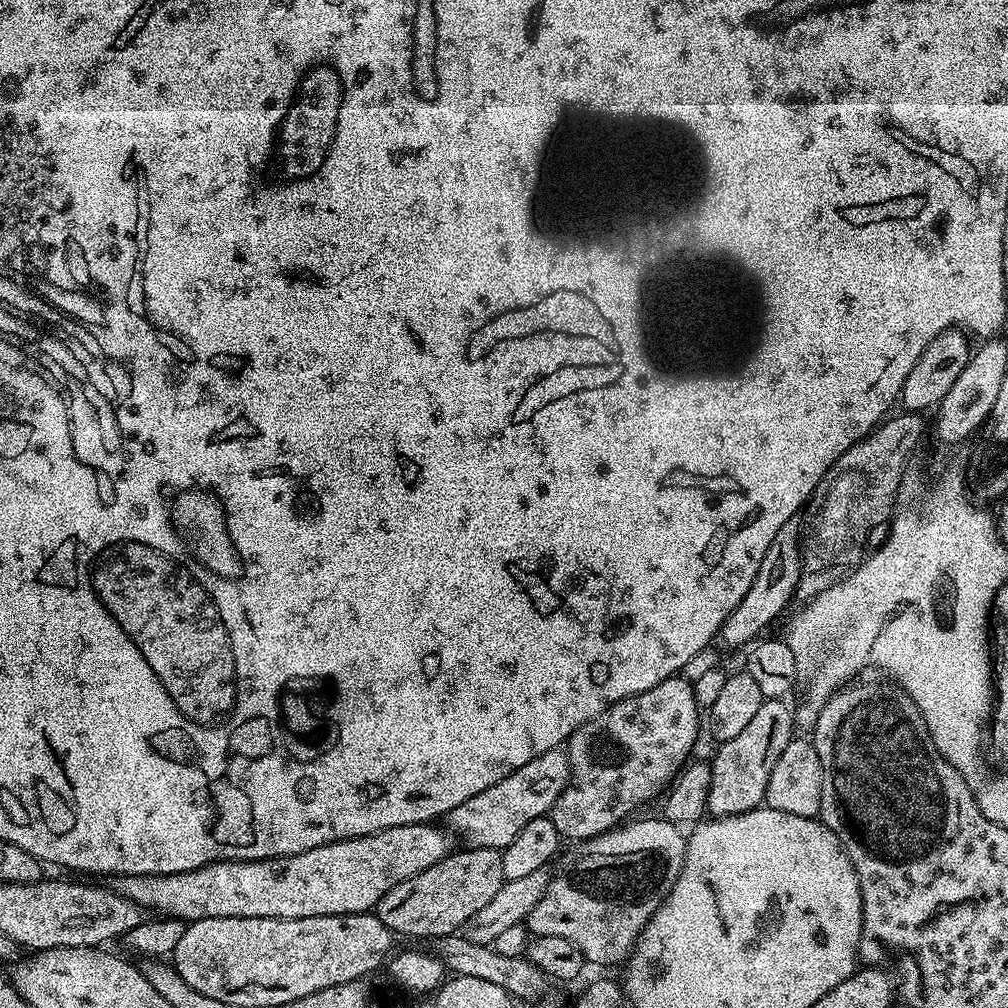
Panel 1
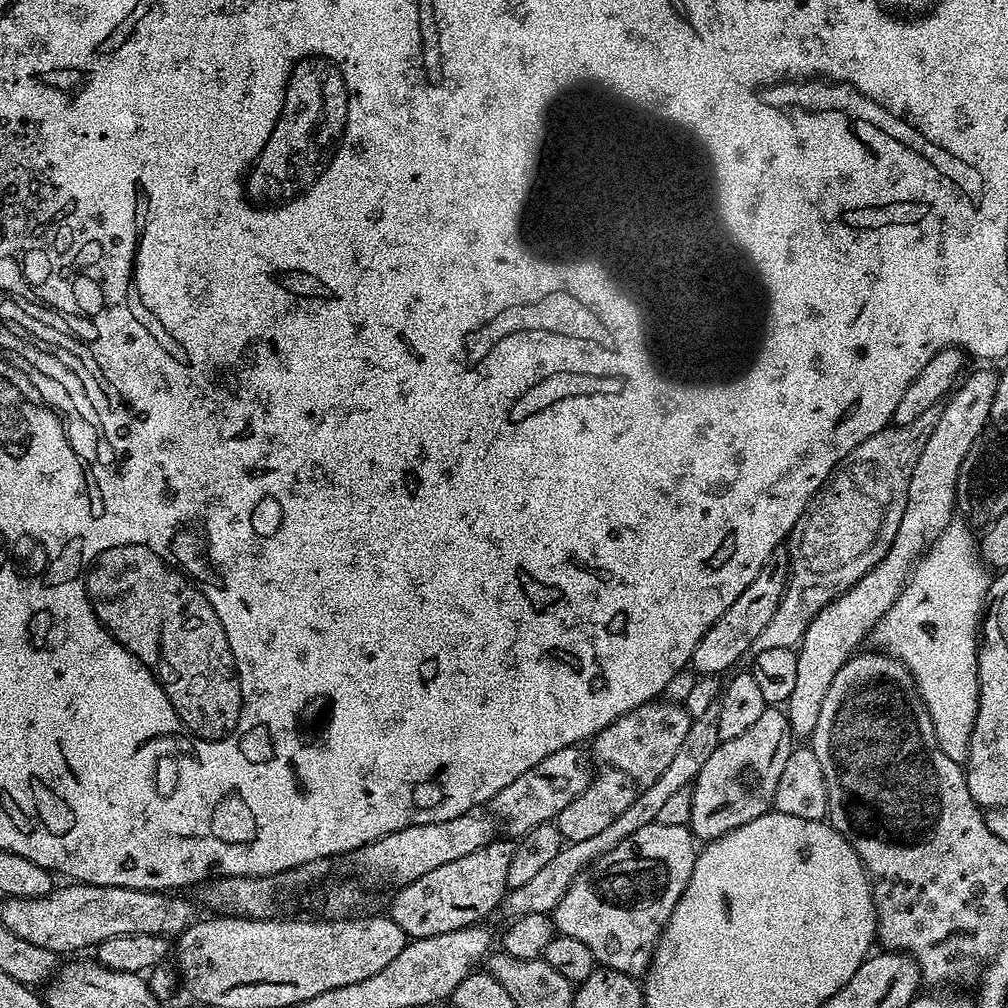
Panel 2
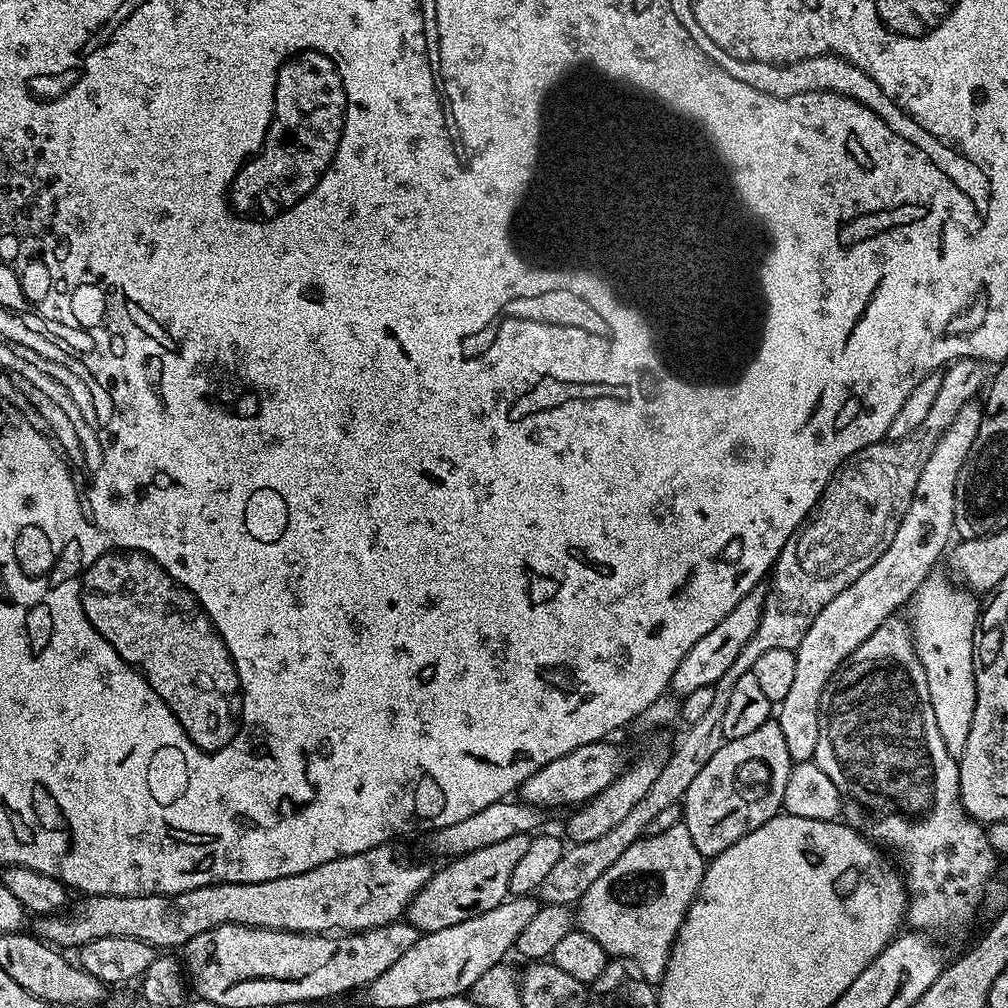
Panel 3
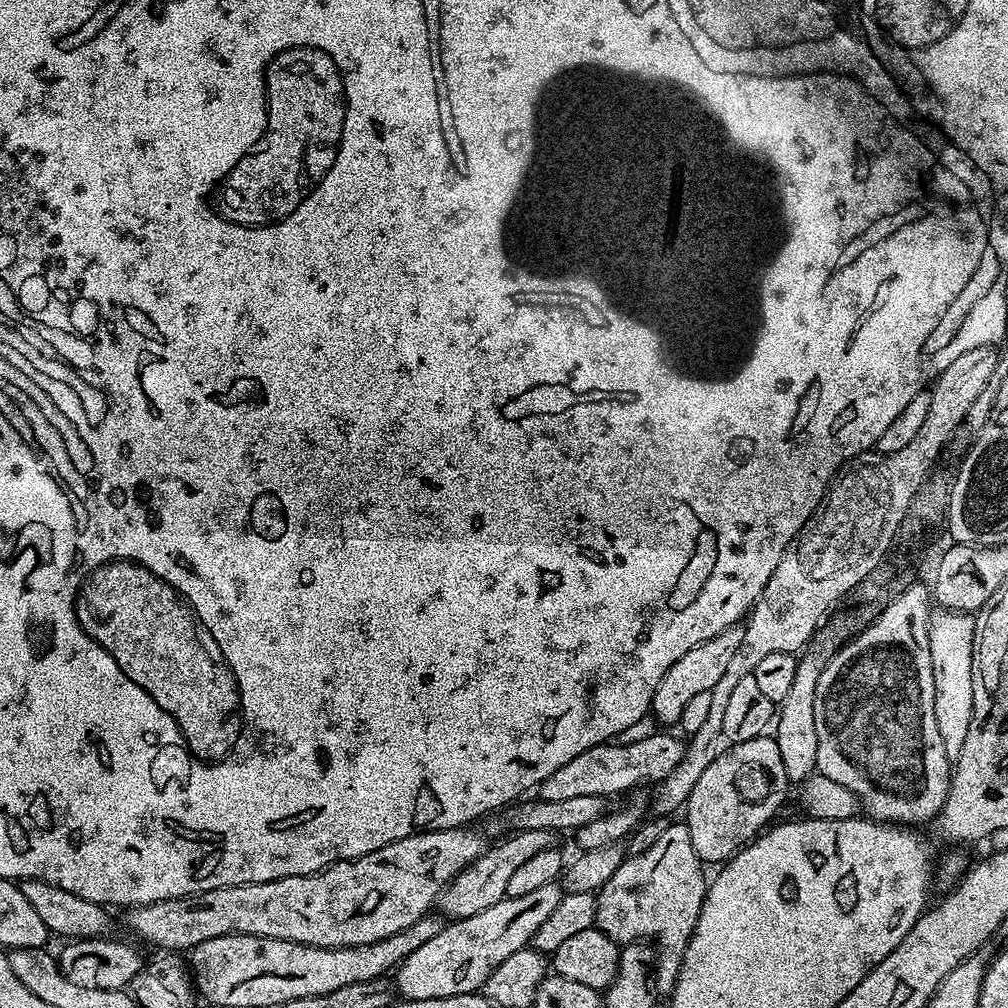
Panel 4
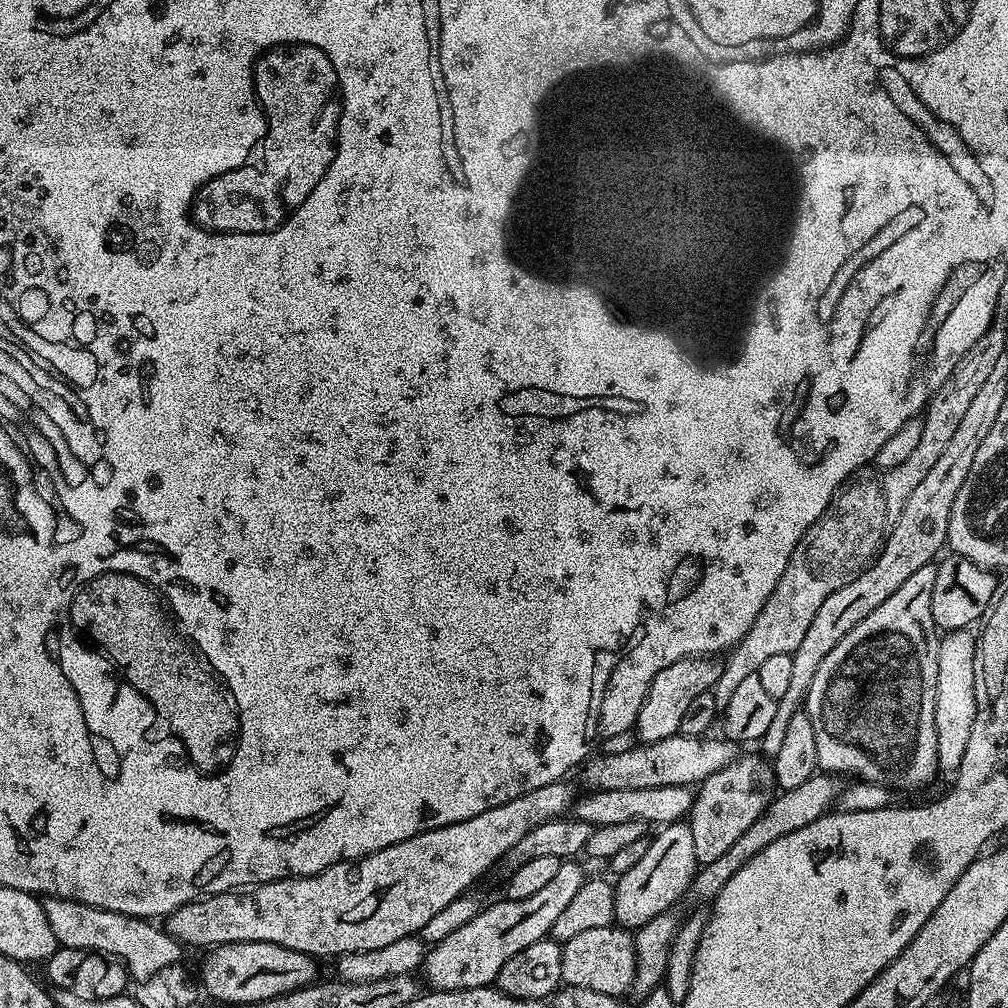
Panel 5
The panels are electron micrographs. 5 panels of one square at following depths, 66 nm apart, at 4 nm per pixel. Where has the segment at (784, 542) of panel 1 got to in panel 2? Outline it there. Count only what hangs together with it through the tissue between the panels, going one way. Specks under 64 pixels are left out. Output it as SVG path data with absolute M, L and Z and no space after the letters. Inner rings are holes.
M781 546L774 550L774 554L770 554L762 570L758 570L758 578L754 578L754 582L750 582L750 586L746 586L746 590L742 590L738 598L734 598L730 610L726 610L726 614L722 614L722 618L718 618L718 622L714 622L706 630L694 650L691 667L700 676L715 677L719 677L720 672L726 671L727 668L735 669L735 664L744 655L747 657L752 652L752 644L758 634L762 634L762 630L766 630L767 624L770 623L770 618L774 618L774 610L778 610L778 602L782 602L782 594L787 585L788 549Z

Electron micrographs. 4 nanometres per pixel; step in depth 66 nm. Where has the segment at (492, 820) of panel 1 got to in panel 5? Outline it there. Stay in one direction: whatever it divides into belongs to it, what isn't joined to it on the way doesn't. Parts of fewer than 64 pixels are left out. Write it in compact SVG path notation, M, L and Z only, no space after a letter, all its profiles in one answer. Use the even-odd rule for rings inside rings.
M699 736L662 738L662 742L639 743L622 754L596 754L584 761L584 780L592 790L650 790L658 786L699 786L710 774L730 766L738 755L737 745L727 738L708 740Z

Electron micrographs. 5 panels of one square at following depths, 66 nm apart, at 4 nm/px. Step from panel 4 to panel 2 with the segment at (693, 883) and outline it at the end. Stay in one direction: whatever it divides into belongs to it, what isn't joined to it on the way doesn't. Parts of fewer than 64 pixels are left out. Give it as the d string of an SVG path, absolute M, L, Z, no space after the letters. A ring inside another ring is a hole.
M655 823L642 826L642 830L634 830L630 838L618 842L614 850L589 864L572 883L570 890L566 890L562 902L558 902L556 909L550 913L553 929L559 935L583 942L599 967L613 968L633 978L643 977L652 961L656 943L668 925L670 914L674 906L678 906L678 898L682 898L690 882L690 874L694 874L697 851L697 841L687 824L666 826Z

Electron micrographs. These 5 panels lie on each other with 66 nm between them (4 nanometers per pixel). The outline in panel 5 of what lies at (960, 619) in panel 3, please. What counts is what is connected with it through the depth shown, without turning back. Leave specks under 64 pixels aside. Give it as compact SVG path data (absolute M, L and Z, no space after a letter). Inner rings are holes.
M955 628L952 632L944 632L939 637L940 653L938 654L938 686L936 687L936 705L934 706L934 730L938 730L938 762L941 769L948 774L955 773L962 762L962 754L966 754L966 742L970 742L970 730L974 726L974 714L976 713L976 699L974 698L974 658L976 657L976 637L975 631L966 628Z

